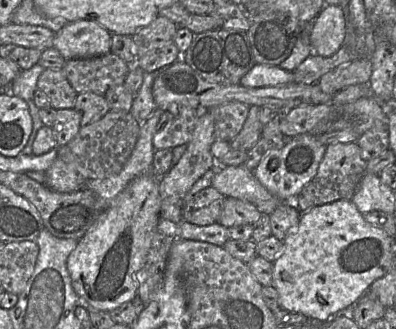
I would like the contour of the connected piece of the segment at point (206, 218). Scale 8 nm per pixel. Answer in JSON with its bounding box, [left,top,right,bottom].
[182,186,226,226]

